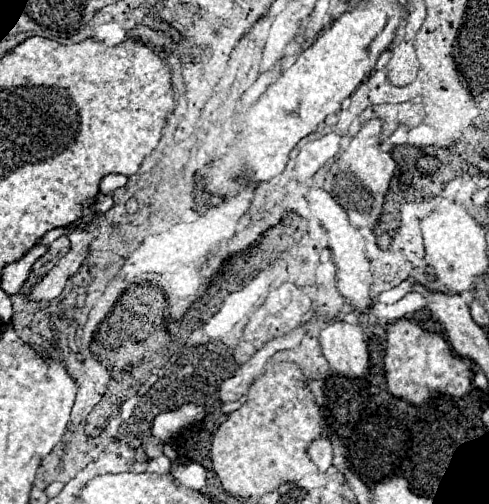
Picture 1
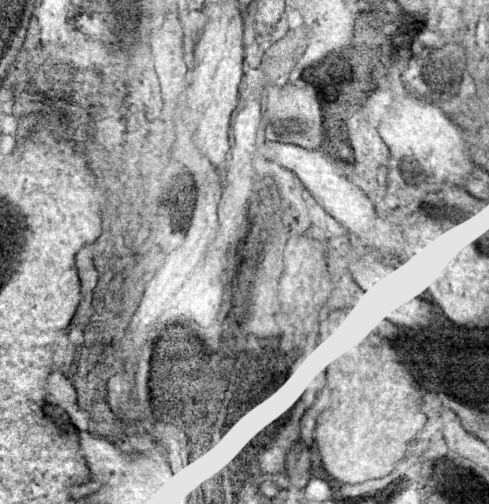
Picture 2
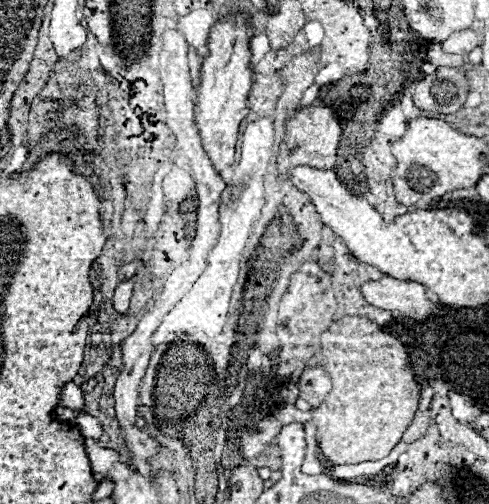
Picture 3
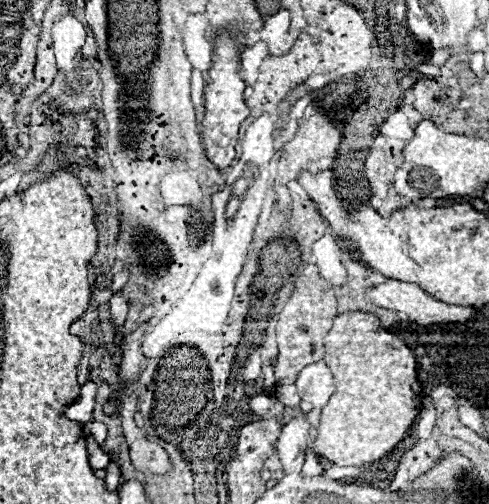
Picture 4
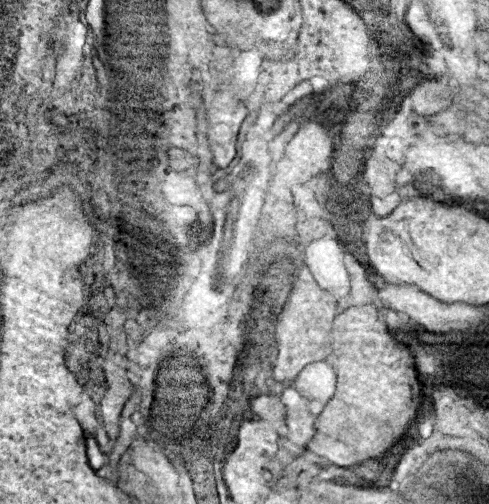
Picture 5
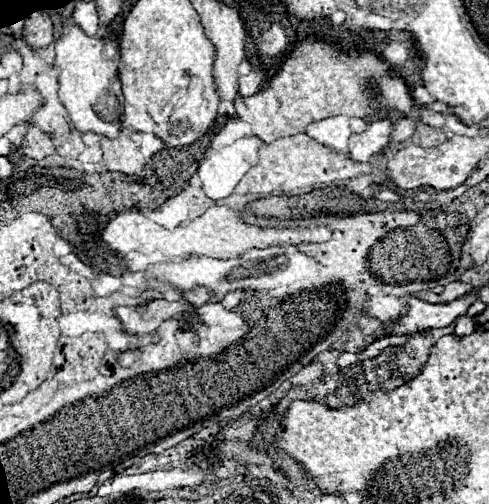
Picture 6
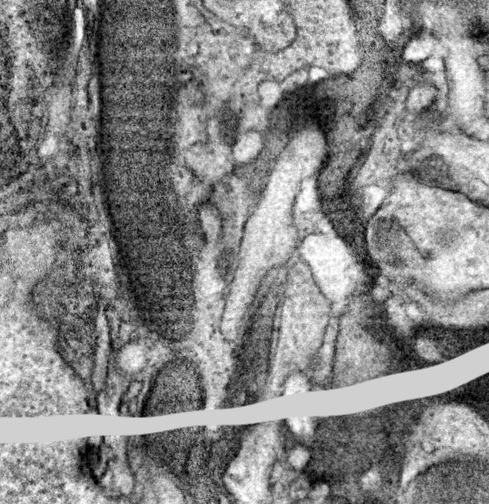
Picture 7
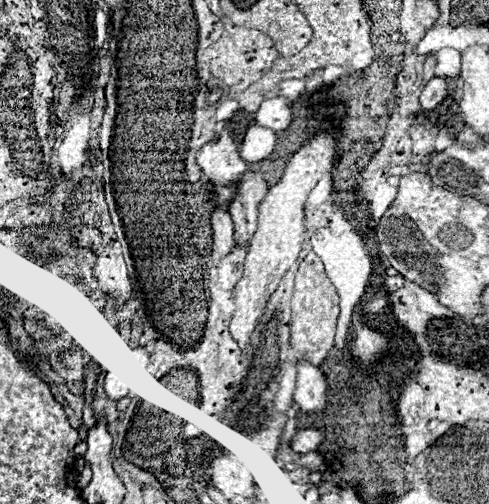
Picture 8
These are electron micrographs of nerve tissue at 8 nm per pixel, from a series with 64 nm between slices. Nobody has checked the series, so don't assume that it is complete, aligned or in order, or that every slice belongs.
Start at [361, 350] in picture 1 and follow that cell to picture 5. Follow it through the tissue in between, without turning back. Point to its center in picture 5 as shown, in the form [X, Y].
[435, 316]

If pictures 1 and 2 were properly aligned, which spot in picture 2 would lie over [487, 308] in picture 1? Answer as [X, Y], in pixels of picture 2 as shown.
[478, 176]

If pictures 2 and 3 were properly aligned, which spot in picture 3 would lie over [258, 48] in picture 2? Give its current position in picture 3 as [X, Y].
[272, 56]

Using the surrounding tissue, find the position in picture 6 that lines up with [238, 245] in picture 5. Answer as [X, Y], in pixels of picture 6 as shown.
[241, 261]

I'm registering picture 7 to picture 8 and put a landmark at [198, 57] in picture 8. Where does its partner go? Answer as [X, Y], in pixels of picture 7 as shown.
[181, 52]

